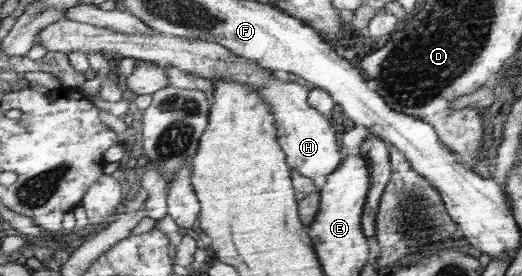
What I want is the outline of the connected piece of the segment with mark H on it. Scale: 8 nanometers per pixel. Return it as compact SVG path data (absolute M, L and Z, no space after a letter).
M63 19L55 24L50 24L47 28L44 28L38 36L37 44L46 48L48 52L65 52L69 54L71 52L99 52L103 56L112 59L121 58L133 58L140 61L148 61L163 68L181 68L189 74L195 74L195 76L201 76L201 78L207 78L217 82L217 80L233 80L233 82L239 82L243 86L251 86L253 90L257 90L261 96L263 96L265 102L269 103L271 110L273 110L273 116L276 119L277 137L280 139L281 146L286 152L288 163L292 166L293 170L303 174L310 180L317 180L321 176L326 178L335 170L339 169L343 159L343 147L339 144L339 138L337 138L337 127L330 121L330 118L321 114L315 107L311 106L308 102L309 94L311 91L307 85L301 86L299 82L295 82L293 77L285 76L277 72L269 70L261 66L255 60L243 58L240 55L233 54L233 51L229 48L209 42L195 39L193 41L185 37L171 37L169 35L156 32L149 36L148 34L140 34L135 36L134 34L123 34L121 32L115 32L108 28L101 28L100 26L93 26L92 24L85 24L84 22L75 22L74 20Z

